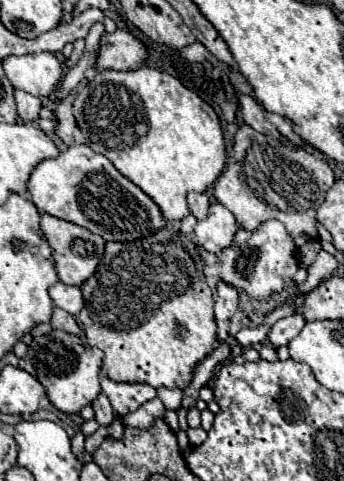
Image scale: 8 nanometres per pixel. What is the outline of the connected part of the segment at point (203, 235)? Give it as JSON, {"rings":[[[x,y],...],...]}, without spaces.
{"rings":[[[213,201],[209,207],[209,217],[195,225],[195,241],[211,253],[221,253],[231,245],[235,231],[239,229],[233,213],[221,203]]]}

